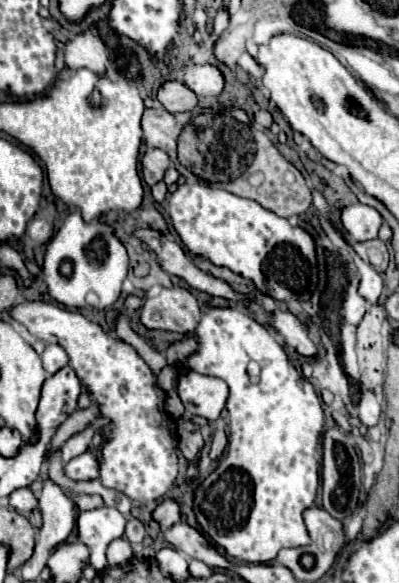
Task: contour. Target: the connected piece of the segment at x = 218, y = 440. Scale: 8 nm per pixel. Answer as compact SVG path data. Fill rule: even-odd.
M215 430L213 440L211 440L211 450L209 450L211 460L217 460L217 458L223 454L225 446L227 446L227 436L225 436L225 432L223 432L223 430Z

